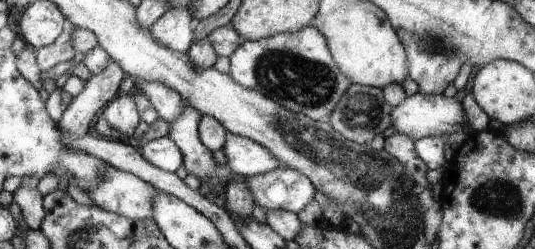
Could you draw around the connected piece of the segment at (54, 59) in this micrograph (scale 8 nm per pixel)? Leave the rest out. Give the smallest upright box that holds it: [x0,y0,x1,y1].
[35,23,79,72]

